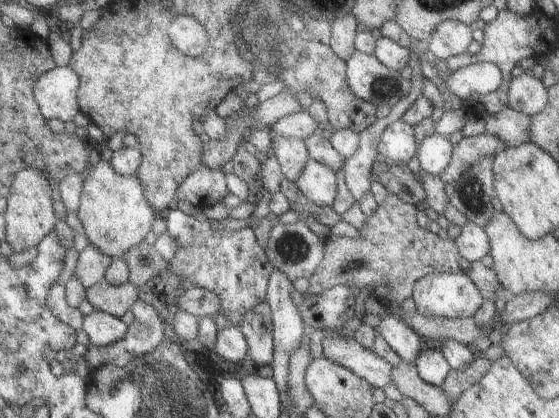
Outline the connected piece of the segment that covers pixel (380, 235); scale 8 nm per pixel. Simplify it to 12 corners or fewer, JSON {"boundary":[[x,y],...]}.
{"boundary":[[388,193],[358,239],[342,228],[306,293],[366,287],[400,304],[432,272],[460,272],[455,241]]}

